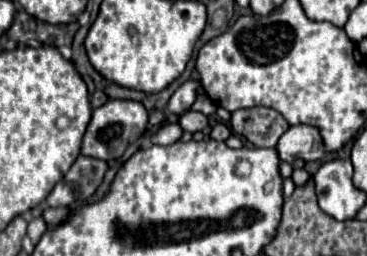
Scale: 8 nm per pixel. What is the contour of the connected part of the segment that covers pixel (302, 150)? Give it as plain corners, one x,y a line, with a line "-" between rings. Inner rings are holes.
295,125
289,127
287,133
277,143
277,153
281,161
293,163
295,159
317,161
325,155
323,139
317,127
311,125

